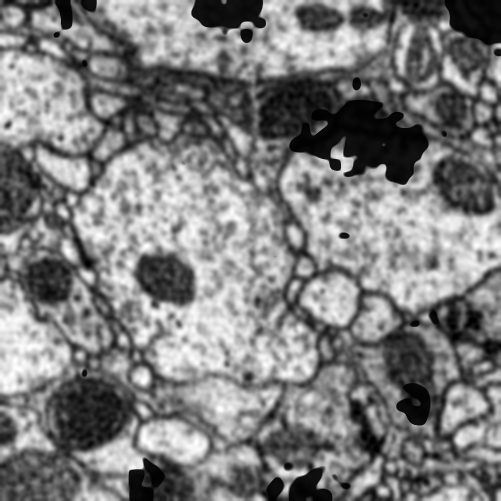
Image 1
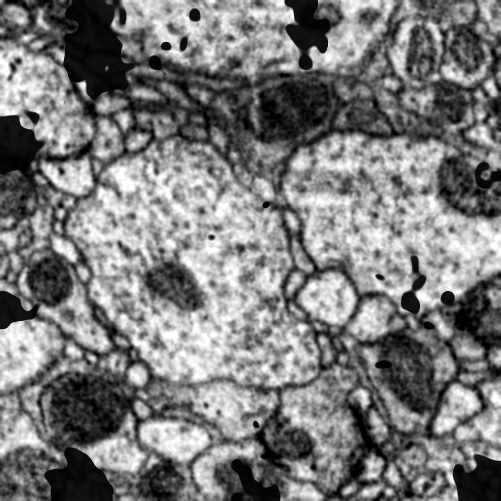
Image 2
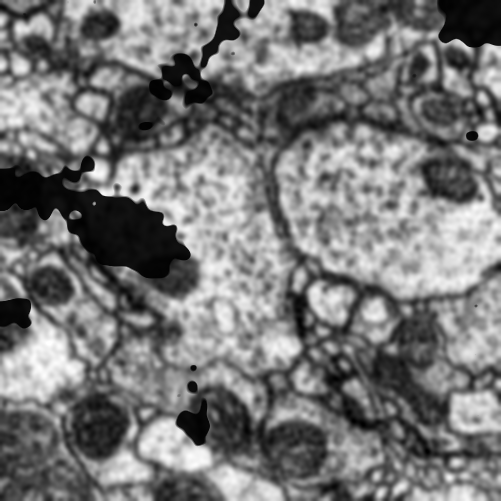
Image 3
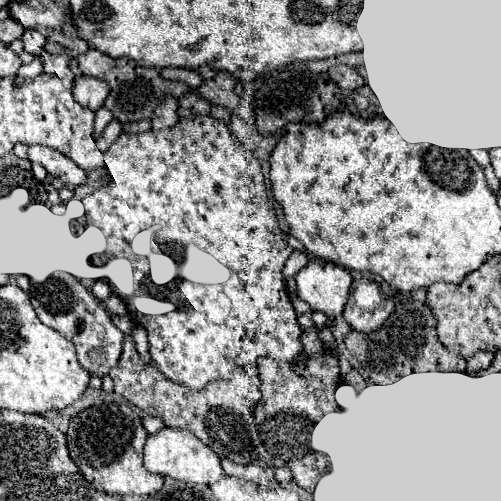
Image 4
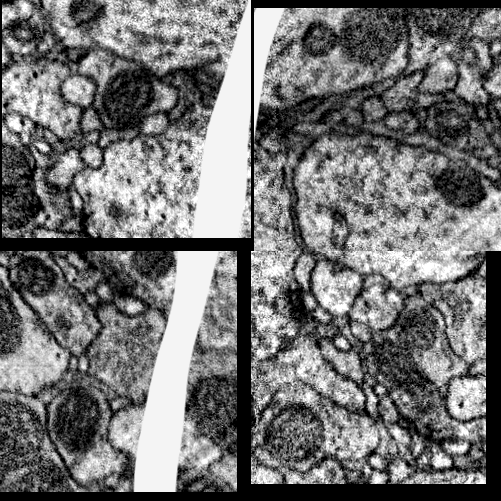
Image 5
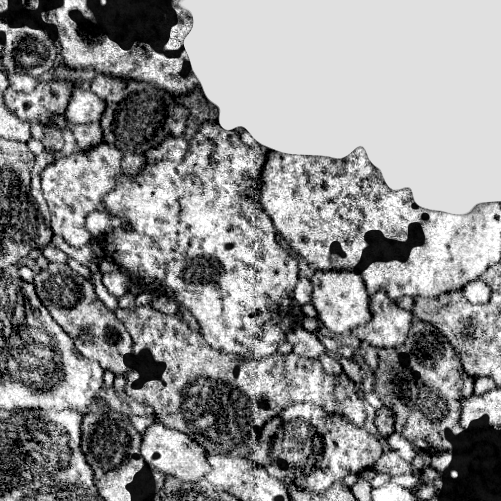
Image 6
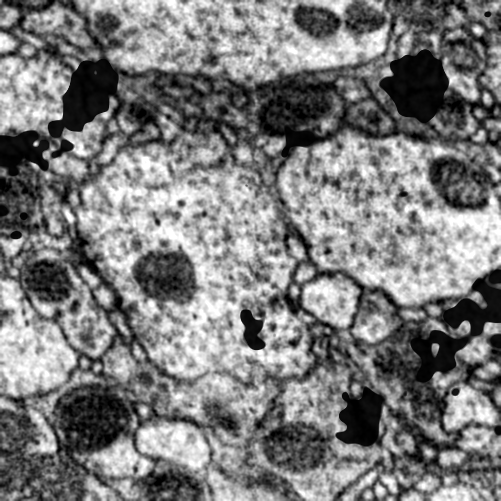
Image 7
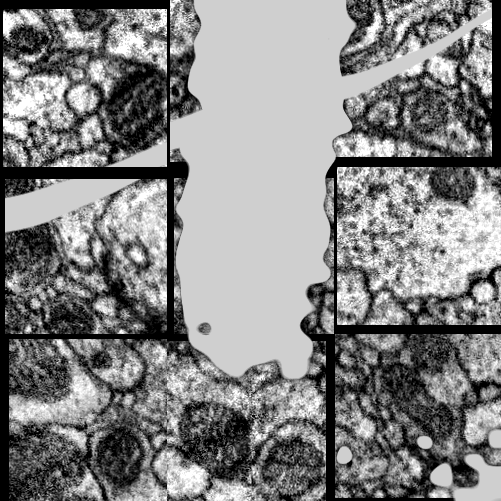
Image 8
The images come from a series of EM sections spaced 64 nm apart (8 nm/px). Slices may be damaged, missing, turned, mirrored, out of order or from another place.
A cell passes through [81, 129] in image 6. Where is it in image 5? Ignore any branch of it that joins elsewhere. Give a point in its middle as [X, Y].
[90, 121]

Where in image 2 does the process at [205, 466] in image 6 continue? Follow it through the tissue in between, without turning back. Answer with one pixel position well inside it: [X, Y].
[179, 441]

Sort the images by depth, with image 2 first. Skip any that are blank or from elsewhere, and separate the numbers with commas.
2, 1, 7, 4, 3, 5, 8, 6

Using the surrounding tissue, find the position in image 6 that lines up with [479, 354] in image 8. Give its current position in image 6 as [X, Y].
[475, 347]

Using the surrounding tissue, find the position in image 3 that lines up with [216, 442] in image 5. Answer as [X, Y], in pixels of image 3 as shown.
[210, 448]

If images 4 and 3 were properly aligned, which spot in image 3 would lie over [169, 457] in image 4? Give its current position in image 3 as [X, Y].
[162, 444]

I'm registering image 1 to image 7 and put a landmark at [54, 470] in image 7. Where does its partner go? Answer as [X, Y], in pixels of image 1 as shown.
[54, 470]

